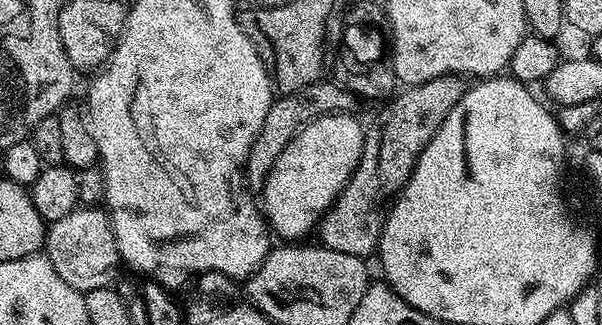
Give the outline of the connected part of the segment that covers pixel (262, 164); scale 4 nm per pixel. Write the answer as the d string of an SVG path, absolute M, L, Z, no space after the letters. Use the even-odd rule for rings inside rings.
M321 79L302 87L293 93L277 96L272 102L270 111L266 111L266 119L258 131L256 141L250 147L248 160L244 166L244 176L249 190L260 191L264 187L264 179L274 167L278 155L296 138L297 133L310 121L318 117L328 117L332 113L351 114L354 98L343 85L332 79Z

